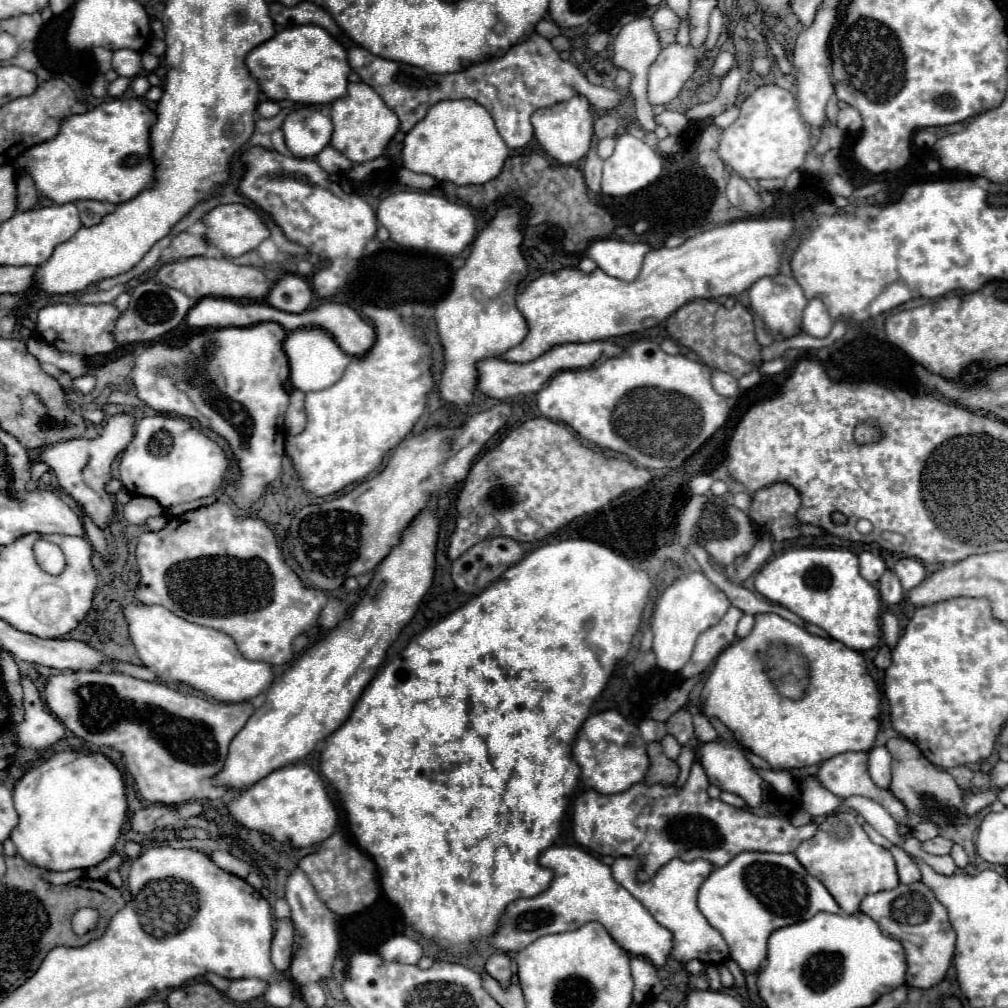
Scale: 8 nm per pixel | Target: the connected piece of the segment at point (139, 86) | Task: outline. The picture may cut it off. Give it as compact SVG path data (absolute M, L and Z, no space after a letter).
M139 74L139 76L135 76L135 78L133 78L133 82L131 82L131 88L133 88L133 92L135 92L137 96L145 96L145 94L149 92L151 84L149 84L147 76Z

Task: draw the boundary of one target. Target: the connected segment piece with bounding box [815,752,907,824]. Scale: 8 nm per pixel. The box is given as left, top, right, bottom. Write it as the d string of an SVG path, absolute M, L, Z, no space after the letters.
M845 752L845 754L839 754L835 758L829 758L821 764L821 768L817 770L815 778L821 782L823 788L827 788L829 792L833 792L835 796L839 798L849 798L849 796L865 796L865 798L871 798L875 802L879 802L899 824L907 824L907 812L905 812L905 806L893 798L893 794L889 790L881 790L873 784L873 780L869 778L867 774L867 758L869 754L867 752Z

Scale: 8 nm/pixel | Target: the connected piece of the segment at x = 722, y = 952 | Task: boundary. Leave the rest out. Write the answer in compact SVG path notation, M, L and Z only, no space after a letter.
M621 856L613 862L613 876L615 880L625 886L649 912L651 916L673 932L673 960L685 964L689 960L701 960L705 964L721 964L729 960L729 948L721 934L707 922L707 918L697 908L697 892L701 882L711 874L713 864L705 862L703 858L697 858L693 862L685 862L681 858L669 860L657 874L645 882L637 880L637 872L641 868L641 860L637 856Z

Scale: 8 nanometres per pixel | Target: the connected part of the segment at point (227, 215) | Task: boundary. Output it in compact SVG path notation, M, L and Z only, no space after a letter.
M245 204L215 206L201 220L207 226L207 242L231 258L255 250L269 236L261 216Z

